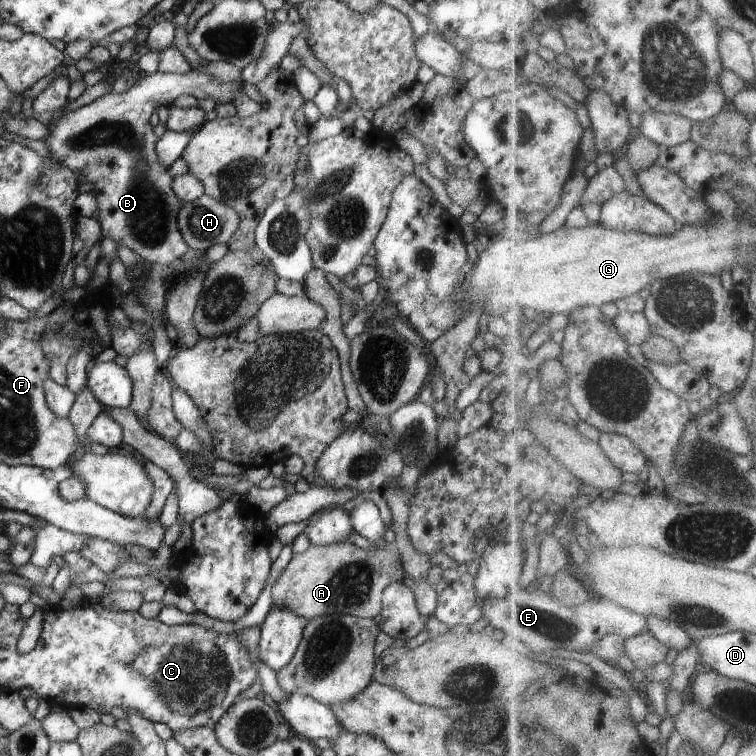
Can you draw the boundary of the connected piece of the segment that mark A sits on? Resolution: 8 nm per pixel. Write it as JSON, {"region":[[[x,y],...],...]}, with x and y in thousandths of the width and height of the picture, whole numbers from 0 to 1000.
{"region":[[[442,717],[437,722],[410,721],[399,733],[389,734],[357,783],[360,802],[381,804],[405,823],[421,815],[468,815],[493,820],[505,808],[505,786],[519,767],[537,761],[530,747],[529,724],[481,728],[462,717]]]}

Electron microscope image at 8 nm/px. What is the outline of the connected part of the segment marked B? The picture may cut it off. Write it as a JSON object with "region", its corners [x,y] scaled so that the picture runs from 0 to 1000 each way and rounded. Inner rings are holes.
{"region":[[[253,91],[249,98],[231,98],[231,97],[220,97],[220,95],[208,95],[208,97],[193,97],[190,102],[183,104],[183,108],[173,116],[168,118],[163,123],[152,123],[146,122],[139,127],[124,132],[120,138],[114,140],[108,140],[108,143],[103,143],[102,146],[95,146],[95,148],[90,148],[90,151],[85,151],[82,156],[77,156],[73,165],[63,168],[63,183],[58,185],[61,188],[61,196],[63,196],[63,206],[66,209],[74,209],[79,217],[85,217],[87,222],[93,222],[98,230],[101,230],[101,237],[103,242],[119,242],[124,249],[122,249],[120,255],[127,259],[127,265],[130,265],[130,275],[127,275],[127,292],[132,298],[135,303],[135,317],[139,315],[146,315],[153,320],[155,325],[159,323],[164,323],[167,328],[171,328],[172,332],[183,336],[192,347],[196,349],[228,349],[228,347],[233,347],[233,344],[238,344],[247,337],[251,337],[254,332],[243,320],[241,315],[241,310],[238,310],[238,304],[235,304],[235,299],[233,296],[233,286],[235,286],[235,278],[241,275],[241,269],[233,261],[233,257],[228,254],[228,233],[222,230],[224,222],[217,222],[214,217],[212,217],[212,212],[209,212],[209,206],[206,204],[206,188],[210,185],[204,179],[204,171],[198,165],[198,155],[205,146],[209,147],[210,143],[222,142],[230,136],[230,134],[241,126],[254,126],[261,132],[263,131],[280,131],[286,132],[286,140],[295,138],[311,138],[310,135],[310,123],[311,122],[323,122],[324,111],[321,108],[299,108],[299,106],[288,106],[288,103],[283,103],[283,101],[278,101],[278,98],[270,98],[270,95],[262,95],[262,93]]]}

